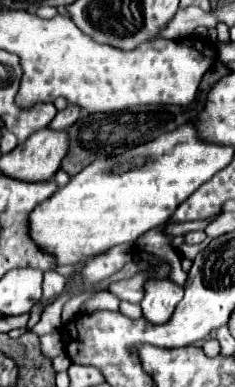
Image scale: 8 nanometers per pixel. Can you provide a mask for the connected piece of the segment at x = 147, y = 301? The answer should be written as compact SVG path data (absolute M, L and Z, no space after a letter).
M154 279L146 283L146 297L142 301L142 317L152 325L162 325L170 321L178 301L182 299L184 289L172 283L170 279Z

